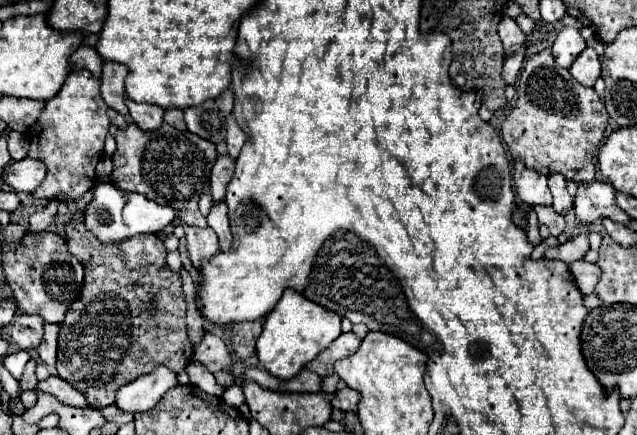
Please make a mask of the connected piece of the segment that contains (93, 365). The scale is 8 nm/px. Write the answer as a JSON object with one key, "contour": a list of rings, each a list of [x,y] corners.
{"contour":[[[83,212],[67,226],[69,252],[85,266],[85,282],[79,300],[69,308],[59,330],[57,374],[73,388],[87,396],[91,406],[109,406],[121,386],[141,374],[151,372],[157,364],[167,364],[175,372],[183,372],[193,358],[193,344],[185,326],[185,300],[181,278],[165,266],[165,246],[155,234],[141,234],[115,246],[103,246],[83,224]]]}

